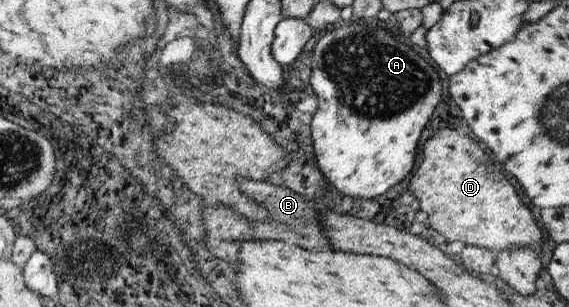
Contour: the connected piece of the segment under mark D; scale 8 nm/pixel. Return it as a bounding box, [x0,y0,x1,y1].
[409,128,540,252]

